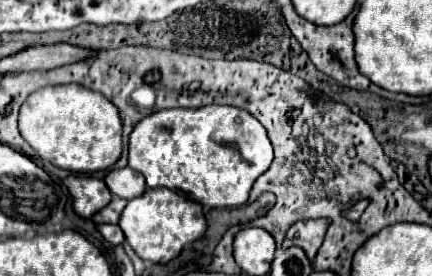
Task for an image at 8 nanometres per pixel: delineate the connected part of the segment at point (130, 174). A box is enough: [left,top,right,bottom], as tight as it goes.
[104,166,146,200]

